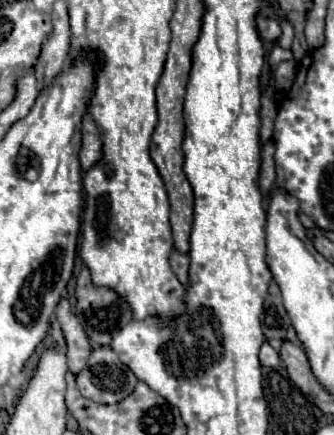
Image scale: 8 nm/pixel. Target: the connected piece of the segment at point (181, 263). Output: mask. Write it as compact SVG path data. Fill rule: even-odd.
M174 251L174 253L172 253L172 257L170 257L170 265L172 265L172 271L178 275L180 283L182 283L184 287L188 287L188 285L190 285L190 279L188 279L190 259L188 259L186 255L182 255L182 253Z

